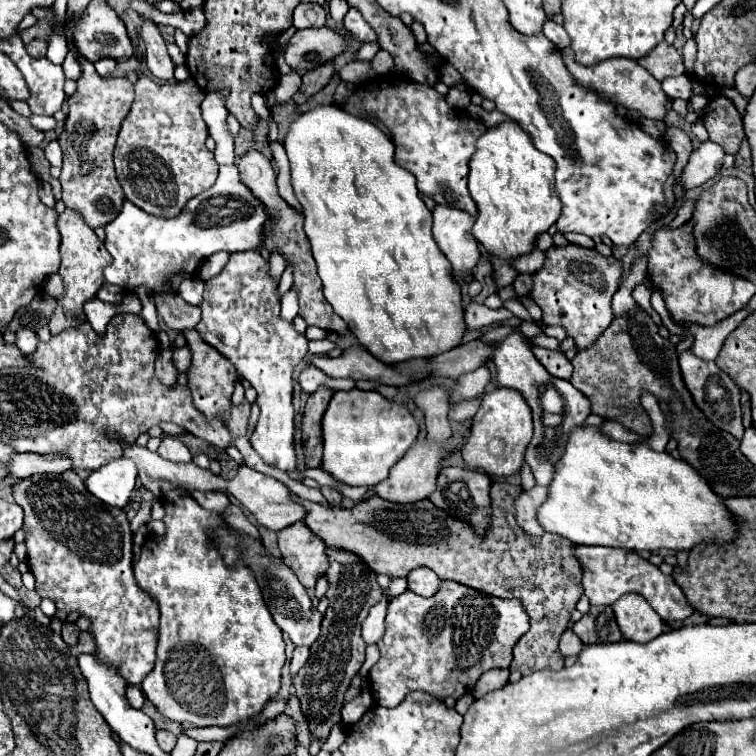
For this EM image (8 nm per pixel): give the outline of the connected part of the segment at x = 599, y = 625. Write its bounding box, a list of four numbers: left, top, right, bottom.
[572,605,622,645]

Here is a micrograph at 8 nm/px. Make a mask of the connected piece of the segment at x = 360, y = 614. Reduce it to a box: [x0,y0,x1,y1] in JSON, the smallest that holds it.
[292,547,382,739]

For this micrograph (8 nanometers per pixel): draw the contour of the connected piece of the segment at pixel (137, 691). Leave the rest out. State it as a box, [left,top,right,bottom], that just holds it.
[126,685,146,709]

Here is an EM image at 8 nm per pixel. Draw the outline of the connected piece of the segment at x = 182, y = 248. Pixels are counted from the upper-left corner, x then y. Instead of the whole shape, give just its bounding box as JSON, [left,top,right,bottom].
[104,165,266,295]

